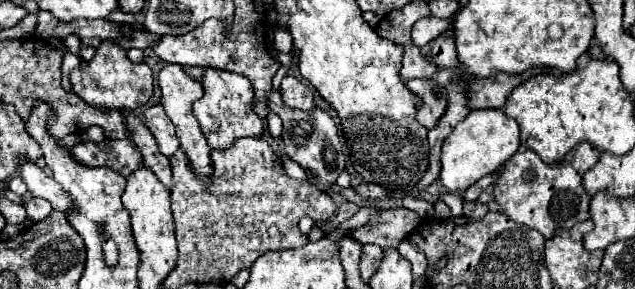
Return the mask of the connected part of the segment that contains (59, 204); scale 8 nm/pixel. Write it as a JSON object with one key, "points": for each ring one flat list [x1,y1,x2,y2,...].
{"points":[[25,161,19,167,19,173,27,185,27,189,33,193,33,197,43,197,51,203,53,209,65,213,65,209,73,209,73,201,69,201,69,195,61,189,61,185,47,177,43,169,39,169,35,163]]}

